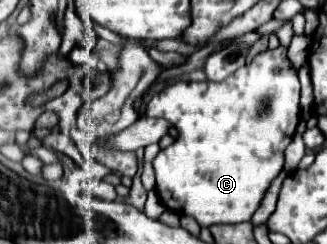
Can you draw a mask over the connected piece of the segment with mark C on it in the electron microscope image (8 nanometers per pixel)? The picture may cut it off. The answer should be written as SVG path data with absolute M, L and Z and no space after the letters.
M283 46L275 48L275 50L265 50L265 52L259 52L247 66L243 66L241 70L237 70L235 74L231 74L227 80L223 82L175 82L175 84L169 84L165 86L161 92L157 92L149 104L147 104L147 116L159 116L159 118L165 118L169 122L173 122L173 126L177 128L177 138L175 142L161 150L155 160L153 160L153 168L155 168L155 178L157 178L157 194L163 202L165 208L173 210L173 212L179 212L179 214L185 214L185 216L193 216L199 226L211 226L211 224L239 224L239 222L247 222L251 220L251 216L255 214L255 210L261 206L261 200L265 196L265 192L269 190L269 186L273 184L273 180L281 174L283 170L283 152L285 148L289 146L293 134L295 134L295 128L299 124L299 112L301 112L301 106L299 106L299 78L297 78L297 70L291 66L289 58L287 58L287 50Z

